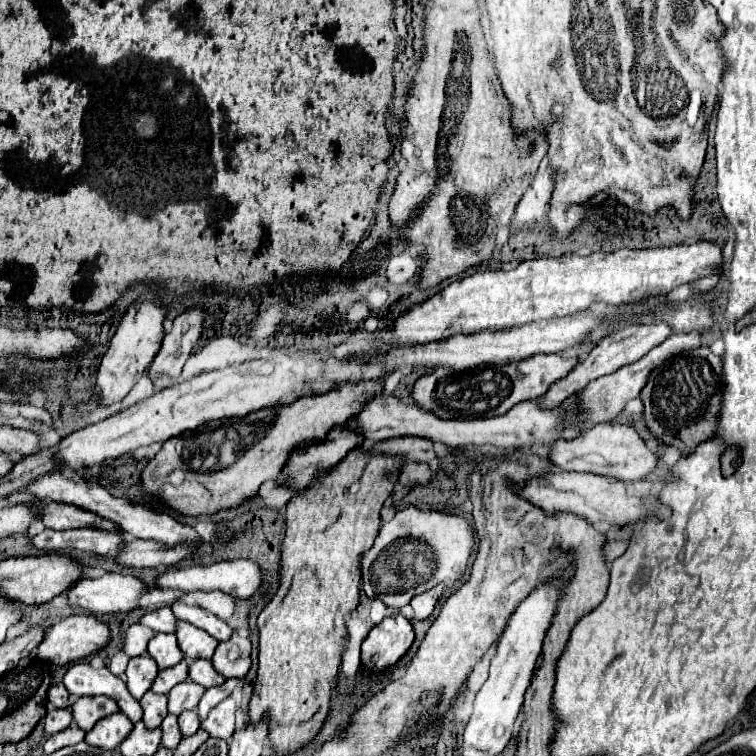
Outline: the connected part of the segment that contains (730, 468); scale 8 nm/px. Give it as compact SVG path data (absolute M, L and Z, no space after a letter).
M726 450L724 452L724 456L722 456L722 466L724 466L724 474L732 474L734 472L734 468L738 466L738 462L740 462L740 454L736 452L736 450Z

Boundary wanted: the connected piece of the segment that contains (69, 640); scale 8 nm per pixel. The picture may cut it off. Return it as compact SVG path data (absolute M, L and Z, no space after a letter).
M68 616L58 624L48 626L36 656L52 660L56 666L64 666L102 650L108 642L110 628L96 616Z

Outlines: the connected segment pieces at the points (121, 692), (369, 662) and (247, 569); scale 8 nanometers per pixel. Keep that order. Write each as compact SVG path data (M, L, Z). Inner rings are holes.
M86 662L74 664L66 676L64 676L64 686L68 688L70 694L74 696L96 696L104 694L108 698L114 698L120 710L136 724L142 720L142 708L138 700L132 698L128 692L126 684L122 678L114 676L106 666L104 668L92 668Z
M402 614L384 618L370 630L362 644L362 664L380 672L394 666L414 642L414 628Z
M226 560L226 562L216 562L210 566L190 566L190 568L180 568L180 570L168 570L160 578L156 578L158 588L174 588L182 592L208 592L208 590L220 590L238 598L250 598L262 582L260 566L252 560Z

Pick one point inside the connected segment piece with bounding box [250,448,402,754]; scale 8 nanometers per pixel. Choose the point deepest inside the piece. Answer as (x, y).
(329, 526)

